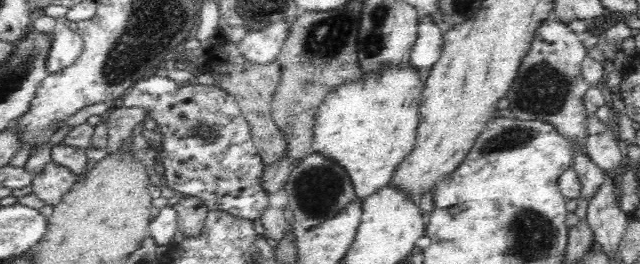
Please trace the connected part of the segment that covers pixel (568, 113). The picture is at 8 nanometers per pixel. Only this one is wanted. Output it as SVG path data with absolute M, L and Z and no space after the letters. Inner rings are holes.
M552 18L539 28L537 37L528 57L524 59L517 79L507 91L510 118L520 121L543 121L551 125L556 134L568 140L574 146L571 155L571 167L576 170L581 183L581 196L590 197L603 182L604 170L587 155L586 143L588 129L588 112L584 106L584 95L591 88L584 80L582 65L587 56L587 49L568 24L562 24Z

